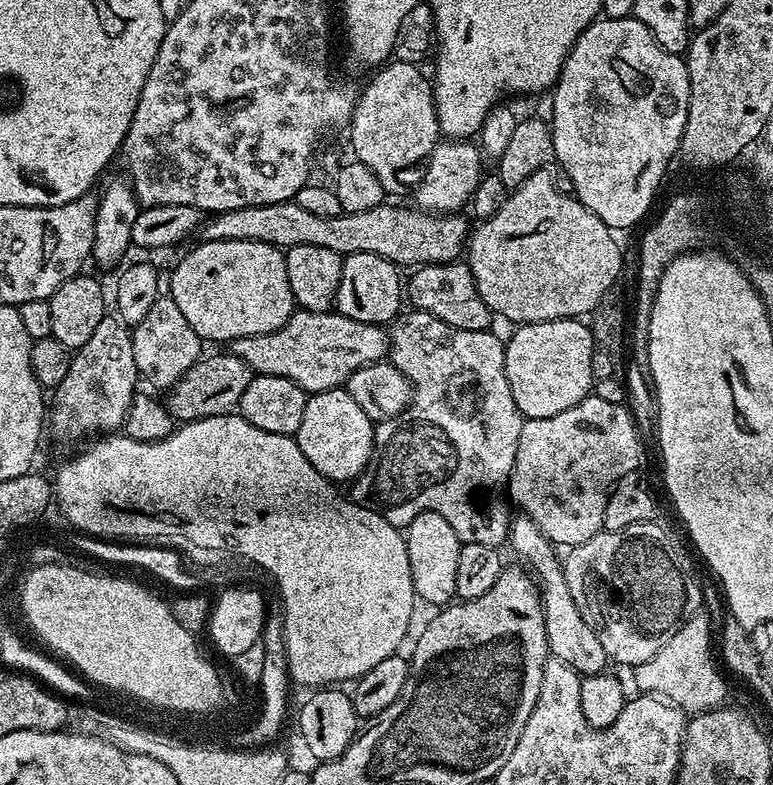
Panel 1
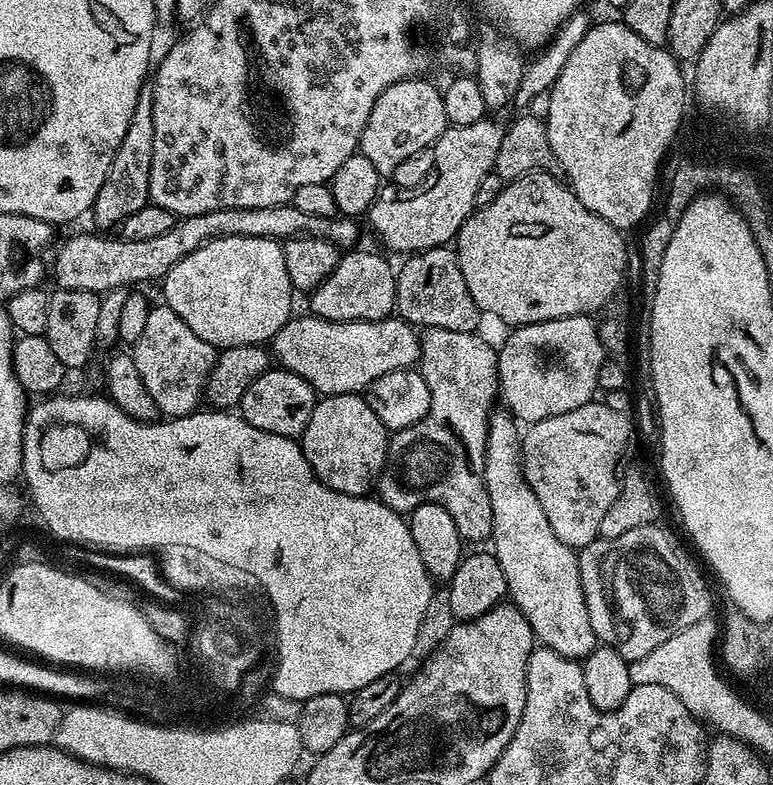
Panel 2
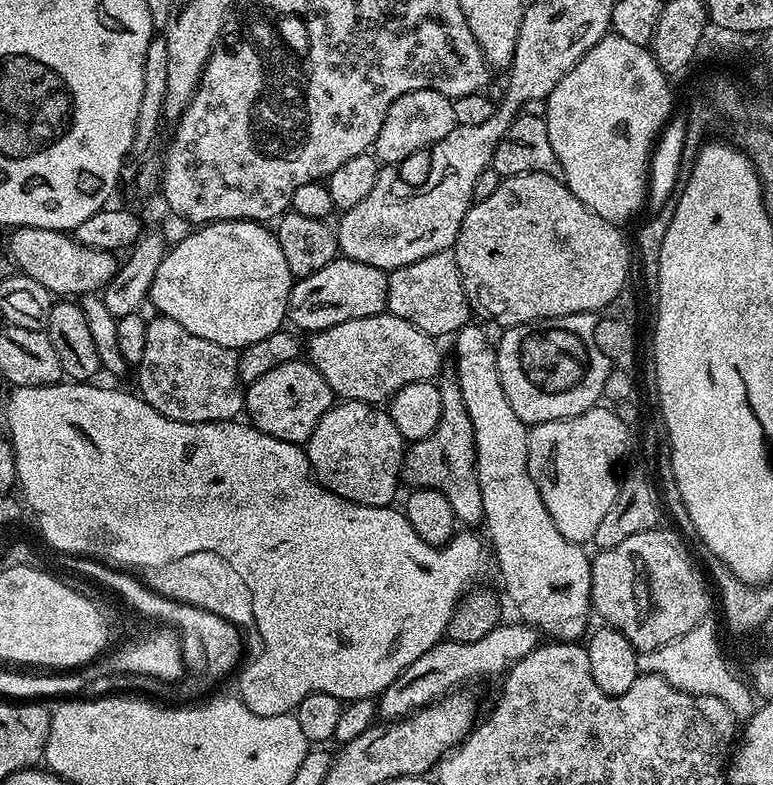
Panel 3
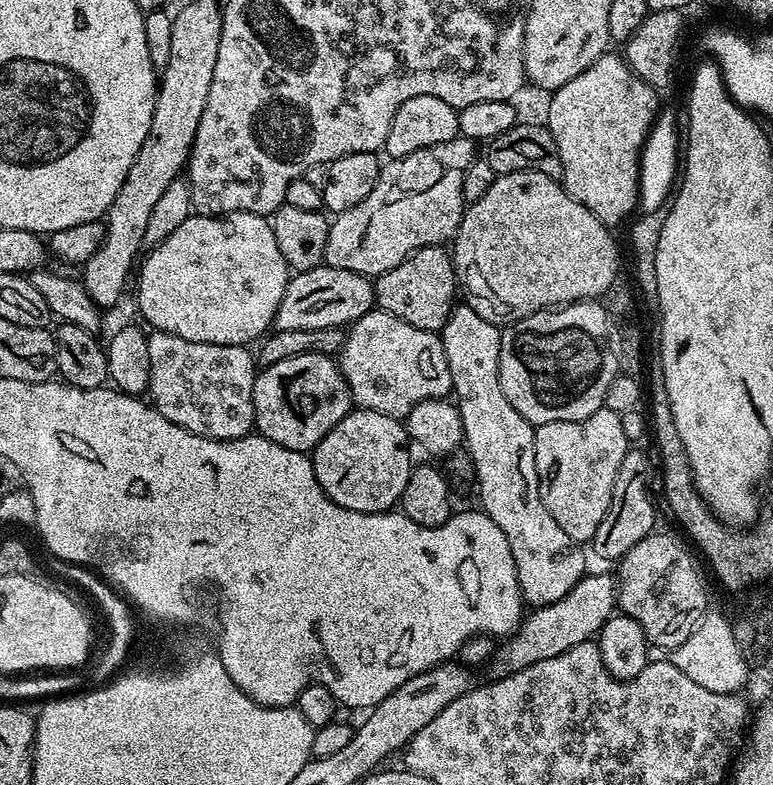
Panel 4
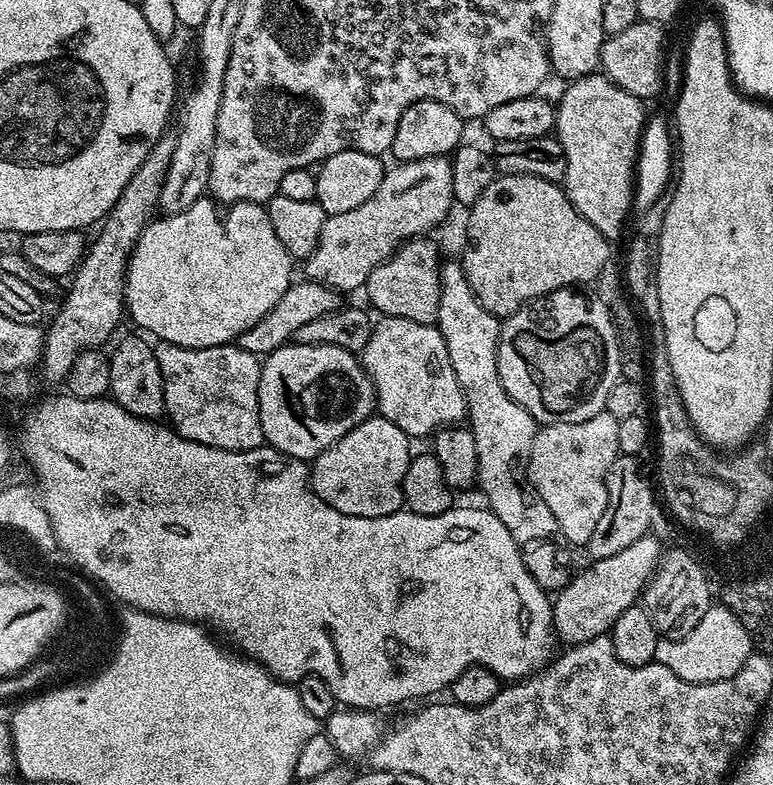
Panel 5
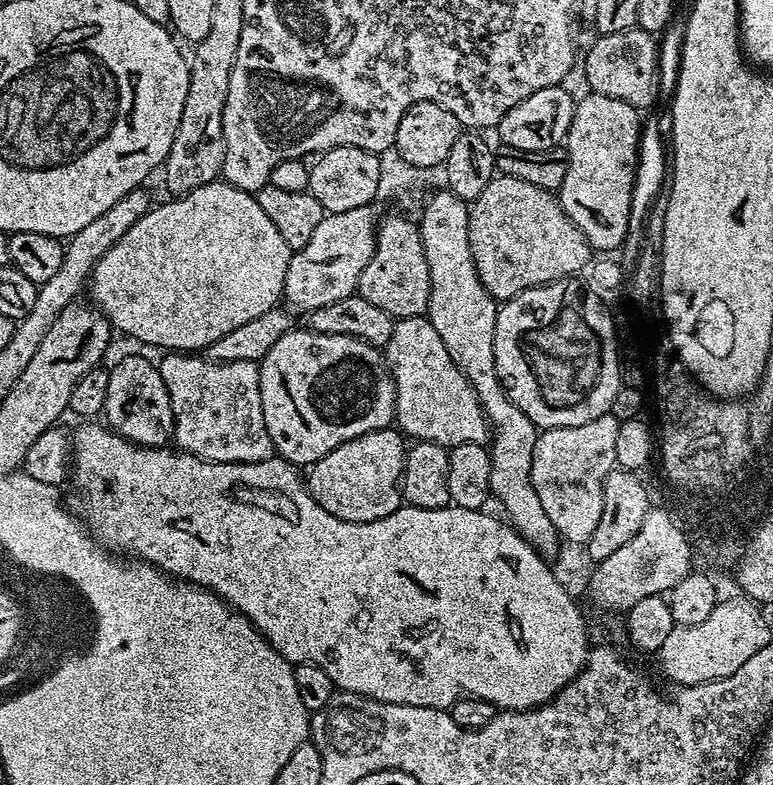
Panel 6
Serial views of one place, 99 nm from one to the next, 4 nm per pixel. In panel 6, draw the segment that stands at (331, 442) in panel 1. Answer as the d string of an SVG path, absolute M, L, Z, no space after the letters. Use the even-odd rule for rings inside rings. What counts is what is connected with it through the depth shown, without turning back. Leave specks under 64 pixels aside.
M392 426L350 438L350 442L342 442L342 446L330 450L326 458L307 469L308 493L322 510L346 522L374 522L386 518L402 506L400 483L405 455L405 437Z

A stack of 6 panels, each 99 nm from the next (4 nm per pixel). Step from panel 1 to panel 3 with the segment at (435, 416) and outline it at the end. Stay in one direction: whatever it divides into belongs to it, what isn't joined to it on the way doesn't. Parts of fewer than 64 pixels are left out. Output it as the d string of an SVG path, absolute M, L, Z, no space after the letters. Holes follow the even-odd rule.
M450 378L439 385L442 394L442 418L438 426L426 438L415 441L404 453L405 481L412 488L433 488L446 494L446 502L454 510L457 521L464 526L479 525L484 518L482 510L482 486L478 486L476 473L476 443L470 414L463 402L460 385Z

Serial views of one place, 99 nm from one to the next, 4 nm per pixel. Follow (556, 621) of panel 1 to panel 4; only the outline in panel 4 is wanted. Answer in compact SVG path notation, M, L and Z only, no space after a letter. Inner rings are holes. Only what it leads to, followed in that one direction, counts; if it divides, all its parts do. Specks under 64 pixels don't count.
M466 302L453 307L450 318L440 329L438 335L446 350L446 366L450 366L450 382L454 389L454 403L460 412L464 427L464 444L466 455L470 461L471 471L476 472L476 484L480 487L479 507L506 534L506 542L510 542L510 554L514 554L514 566L518 574L518 586L529 605L553 604L558 598L566 598L572 587L586 575L584 568L585 549L550 518L550 510L542 502L540 483L536 473L534 458L534 438L536 428L510 402L506 402L506 394L502 394L500 381L500 341L501 329L495 324L486 322L478 310L474 310Z

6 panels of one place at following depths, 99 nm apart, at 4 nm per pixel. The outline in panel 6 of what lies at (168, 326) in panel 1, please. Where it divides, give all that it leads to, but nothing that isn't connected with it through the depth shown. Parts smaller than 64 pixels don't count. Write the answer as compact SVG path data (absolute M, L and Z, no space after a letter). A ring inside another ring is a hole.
M172 350L161 356L164 357L158 360L158 367L170 394L174 414L172 434L179 451L210 462L262 462L273 459L272 439L266 430L266 418L262 418L259 363L219 364L184 350Z

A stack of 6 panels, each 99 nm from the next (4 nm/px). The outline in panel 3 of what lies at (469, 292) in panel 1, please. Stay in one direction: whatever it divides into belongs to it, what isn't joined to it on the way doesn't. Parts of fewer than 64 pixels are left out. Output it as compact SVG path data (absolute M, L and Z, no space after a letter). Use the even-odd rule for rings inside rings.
M455 251L430 254L430 258L418 258L405 268L393 268L388 272L388 306L387 311L402 318L427 336L455 337L473 319L474 309L468 302L468 295L458 270Z

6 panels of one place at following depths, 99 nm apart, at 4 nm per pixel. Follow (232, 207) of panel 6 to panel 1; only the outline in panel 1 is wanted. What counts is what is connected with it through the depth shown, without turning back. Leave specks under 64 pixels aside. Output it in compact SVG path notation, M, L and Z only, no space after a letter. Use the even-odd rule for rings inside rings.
M223 240L222 242L200 242L197 248L181 262L180 268L172 272L170 295L178 302L178 310L190 326L194 326L201 341L225 340L231 342L247 336L261 336L278 330L292 317L294 301L290 282L286 278L284 252L266 242L249 240Z

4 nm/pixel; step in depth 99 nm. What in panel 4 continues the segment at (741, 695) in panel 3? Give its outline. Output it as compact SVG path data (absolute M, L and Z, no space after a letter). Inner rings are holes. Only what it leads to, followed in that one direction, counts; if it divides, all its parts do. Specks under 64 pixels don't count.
M715 610L709 611L700 625L682 642L682 646L671 649L670 659L686 678L698 682L698 686L706 686L706 690L714 690L718 694L727 692L739 693L740 687L748 680L750 665L744 652L735 641L732 622L727 615L719 616Z

